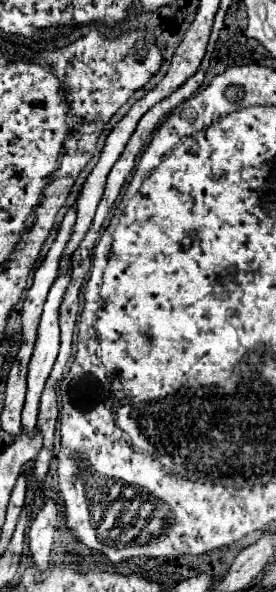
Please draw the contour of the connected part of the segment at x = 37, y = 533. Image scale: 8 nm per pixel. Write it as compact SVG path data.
M46 500L28 530L30 552L36 568L42 572L50 566L50 550L52 550L54 530L58 526L58 514L60 514L58 504L54 500Z

